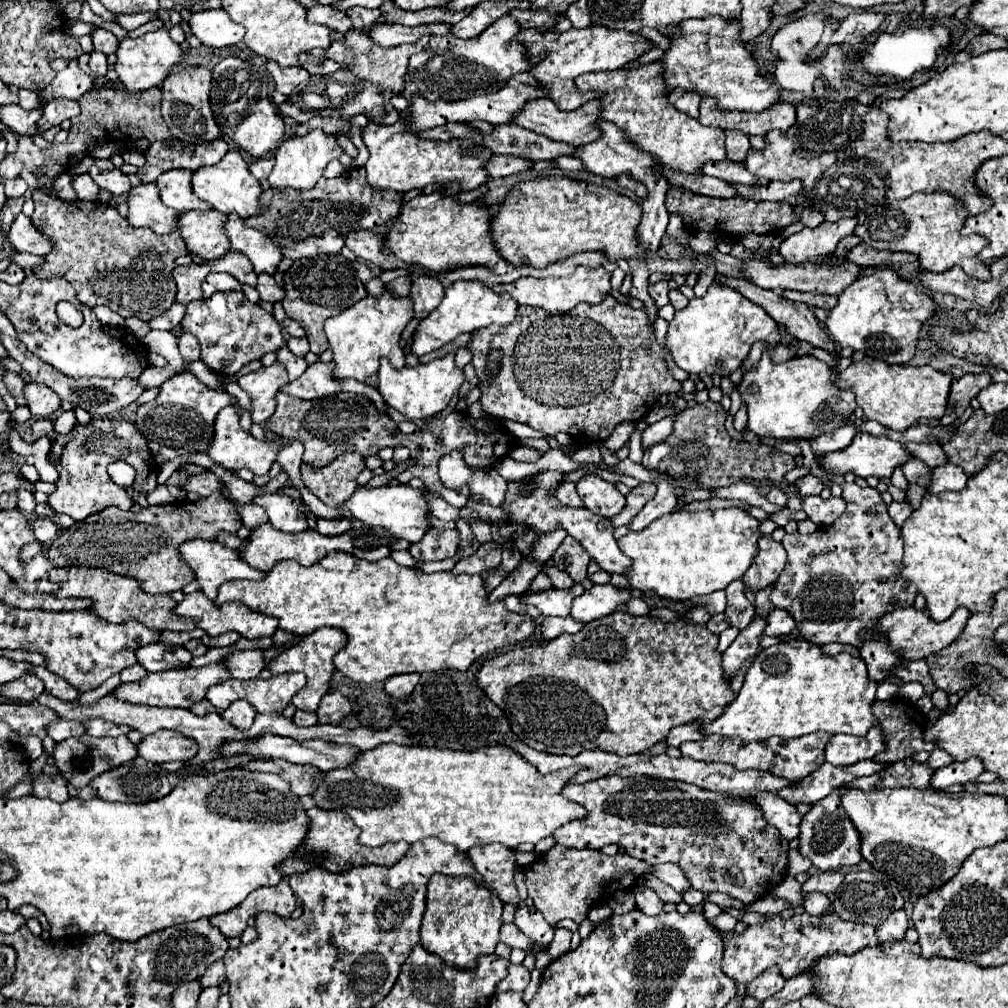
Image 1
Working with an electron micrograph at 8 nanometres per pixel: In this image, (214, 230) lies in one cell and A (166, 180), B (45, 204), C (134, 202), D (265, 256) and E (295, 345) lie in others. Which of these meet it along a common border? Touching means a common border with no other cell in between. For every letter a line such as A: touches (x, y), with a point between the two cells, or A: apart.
A: touches (196, 209)
B: touches (182, 239)
C: touches (175, 221)
D: touches (225, 233)
E: apart

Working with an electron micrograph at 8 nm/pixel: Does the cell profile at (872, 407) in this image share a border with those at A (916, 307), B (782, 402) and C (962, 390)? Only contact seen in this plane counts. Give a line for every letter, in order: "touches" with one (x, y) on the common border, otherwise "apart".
A: touches (885, 361)
B: touches (845, 389)
C: touches (947, 397)

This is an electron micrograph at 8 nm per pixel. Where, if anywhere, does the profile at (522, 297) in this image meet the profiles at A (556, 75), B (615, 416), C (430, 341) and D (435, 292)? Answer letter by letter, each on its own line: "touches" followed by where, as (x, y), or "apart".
A: apart
B: touches (563, 311)
C: touches (506, 292)
D: apart

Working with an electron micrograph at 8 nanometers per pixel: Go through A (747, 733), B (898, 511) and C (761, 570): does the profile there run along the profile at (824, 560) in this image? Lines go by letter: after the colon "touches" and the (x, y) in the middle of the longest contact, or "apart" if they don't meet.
A: touches (867, 670)
B: touches (891, 517)
C: touches (785, 561)

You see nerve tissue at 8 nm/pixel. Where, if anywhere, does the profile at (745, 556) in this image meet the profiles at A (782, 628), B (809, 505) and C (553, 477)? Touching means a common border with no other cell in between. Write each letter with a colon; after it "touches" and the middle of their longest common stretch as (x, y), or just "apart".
A: apart
B: apart
C: touches (623, 554)

